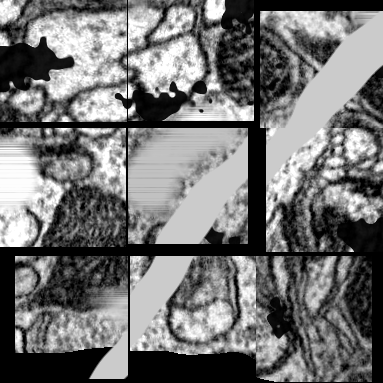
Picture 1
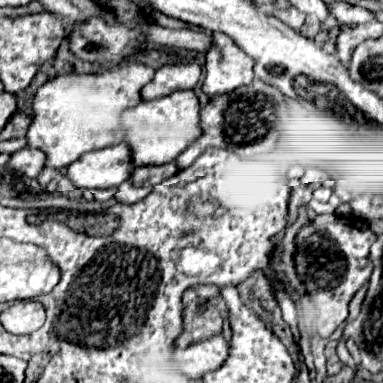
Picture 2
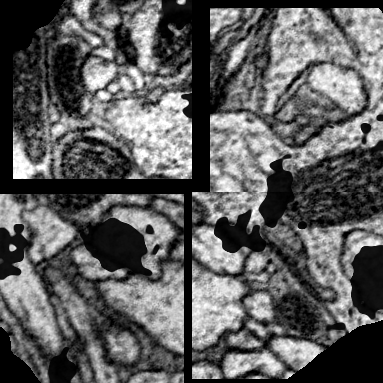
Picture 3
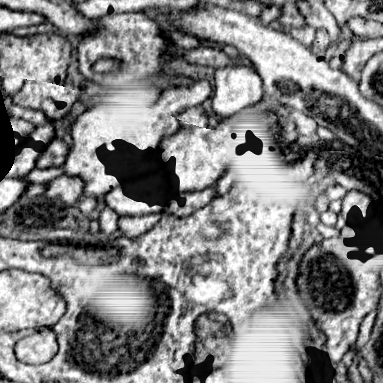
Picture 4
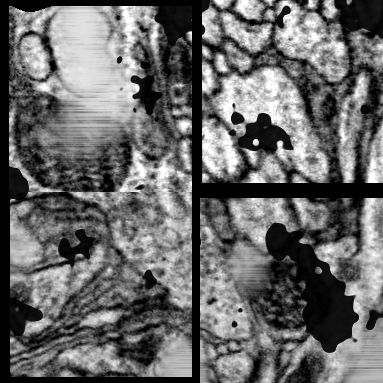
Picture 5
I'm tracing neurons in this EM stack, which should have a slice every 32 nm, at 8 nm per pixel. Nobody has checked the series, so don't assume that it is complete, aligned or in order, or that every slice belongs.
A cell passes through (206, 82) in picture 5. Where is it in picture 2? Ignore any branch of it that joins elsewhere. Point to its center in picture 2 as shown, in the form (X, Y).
(30, 162)

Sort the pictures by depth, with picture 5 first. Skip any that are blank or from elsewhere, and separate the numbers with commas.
5, 1, 3, 2, 4

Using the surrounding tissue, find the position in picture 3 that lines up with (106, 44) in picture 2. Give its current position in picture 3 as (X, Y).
(115, 337)

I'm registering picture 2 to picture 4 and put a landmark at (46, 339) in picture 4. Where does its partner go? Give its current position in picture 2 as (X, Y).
(36, 309)

